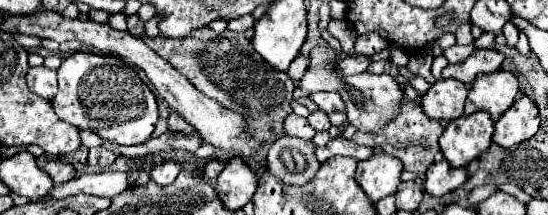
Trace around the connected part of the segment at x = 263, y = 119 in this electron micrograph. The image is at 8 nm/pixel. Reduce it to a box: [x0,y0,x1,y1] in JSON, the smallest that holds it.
[141,27,295,143]

